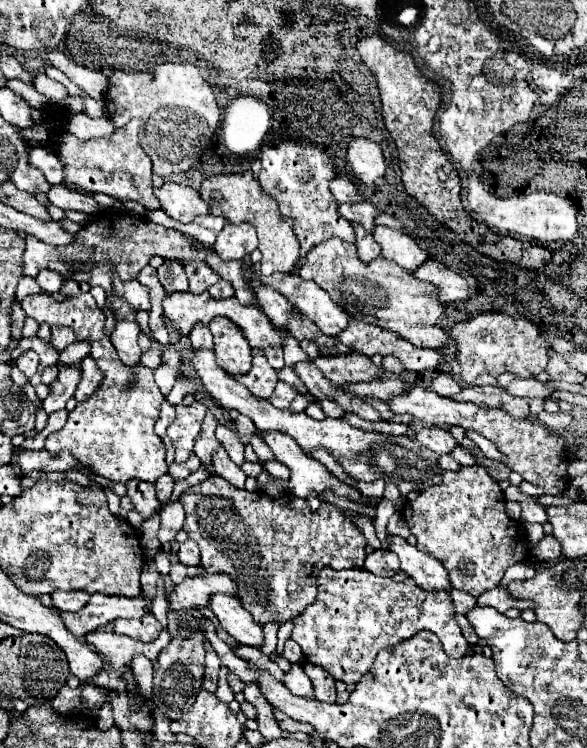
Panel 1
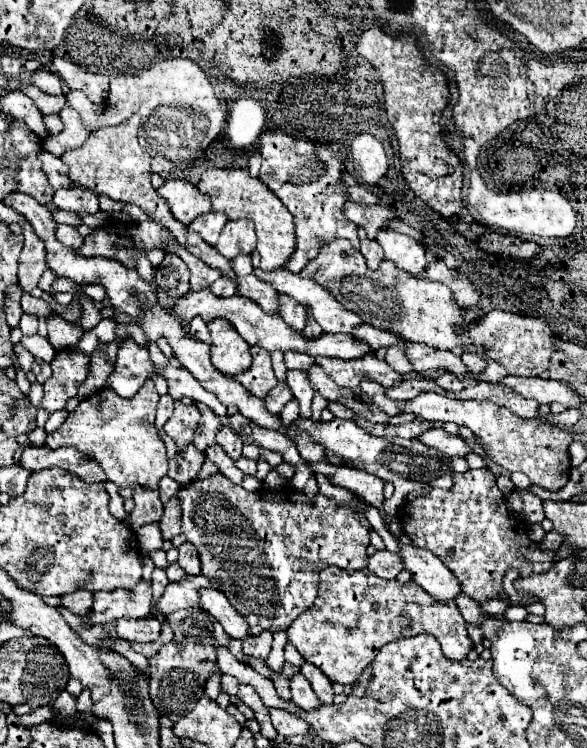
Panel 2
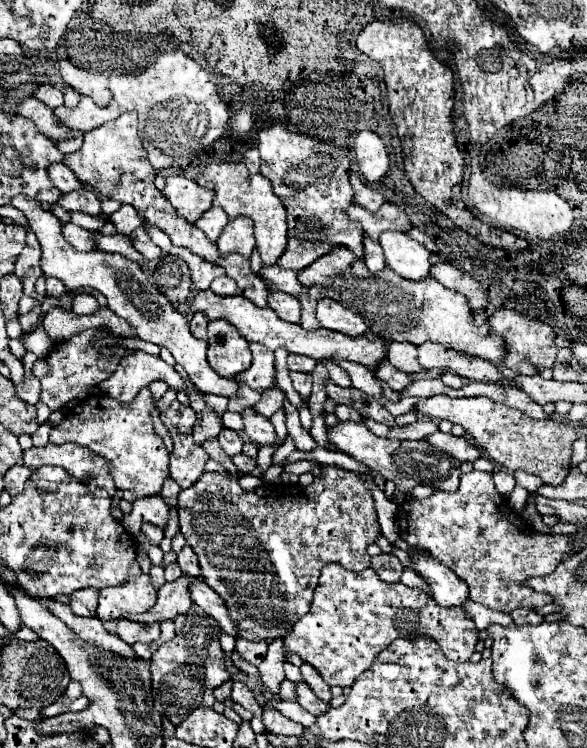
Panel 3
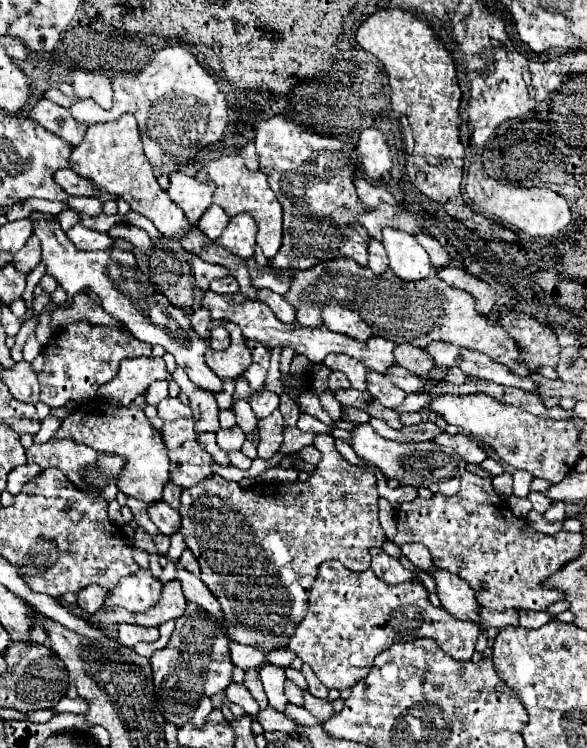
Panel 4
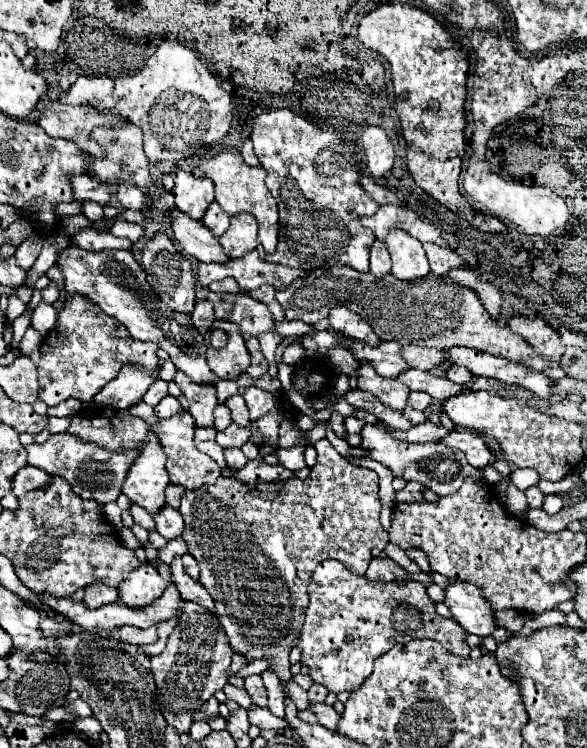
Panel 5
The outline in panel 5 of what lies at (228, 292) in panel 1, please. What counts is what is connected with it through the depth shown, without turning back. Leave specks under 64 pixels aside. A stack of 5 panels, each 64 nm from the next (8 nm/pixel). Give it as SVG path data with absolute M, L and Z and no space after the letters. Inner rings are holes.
M224 278L224 280L212 282L212 284L210 284L210 290L212 290L212 292L236 292L236 290L240 290L240 288L238 288L236 280Z

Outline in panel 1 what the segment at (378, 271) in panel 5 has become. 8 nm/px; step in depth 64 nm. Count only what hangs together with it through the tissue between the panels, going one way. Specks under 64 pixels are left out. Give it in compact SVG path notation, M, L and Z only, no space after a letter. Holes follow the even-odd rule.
M352 224L354 232L356 232L356 248L358 248L358 256L362 262L372 262L374 258L380 256L380 246L378 242L372 238L372 234L368 234L360 224Z

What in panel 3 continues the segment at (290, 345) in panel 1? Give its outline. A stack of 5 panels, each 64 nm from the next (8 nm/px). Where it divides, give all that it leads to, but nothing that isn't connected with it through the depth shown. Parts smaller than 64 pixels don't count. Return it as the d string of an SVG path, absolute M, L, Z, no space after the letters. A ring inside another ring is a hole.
M298 354L288 356L288 368L294 372L312 372L314 366L316 366L316 360L310 360L308 356L298 356Z

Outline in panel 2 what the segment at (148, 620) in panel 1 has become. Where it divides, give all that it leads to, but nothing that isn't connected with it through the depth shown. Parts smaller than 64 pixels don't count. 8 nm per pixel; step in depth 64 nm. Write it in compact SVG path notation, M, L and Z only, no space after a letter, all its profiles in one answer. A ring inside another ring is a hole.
M142 618L142 620L118 620L116 622L118 638L130 642L152 642L160 636L160 622L156 618Z

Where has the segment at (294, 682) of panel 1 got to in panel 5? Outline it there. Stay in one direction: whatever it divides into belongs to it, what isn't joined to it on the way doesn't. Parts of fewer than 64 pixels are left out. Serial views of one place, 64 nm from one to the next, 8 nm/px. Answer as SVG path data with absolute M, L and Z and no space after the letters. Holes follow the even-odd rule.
M310 704L310 710L316 712L318 722L320 722L324 728L336 732L336 724L338 724L338 720L340 720L340 714L338 714L332 706L328 706L328 704Z

